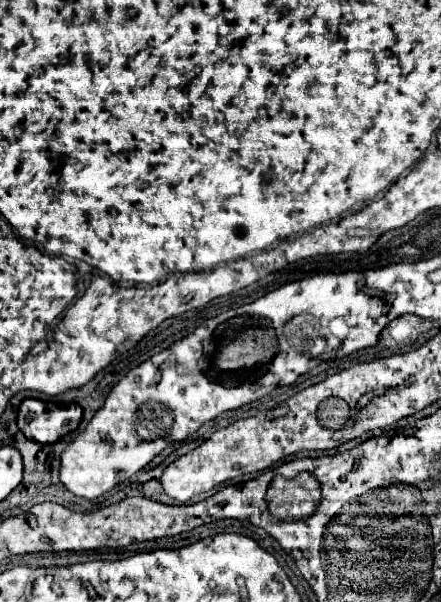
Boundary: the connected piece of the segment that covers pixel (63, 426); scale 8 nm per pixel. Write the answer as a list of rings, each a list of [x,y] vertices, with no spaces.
[[[26,399],[18,407],[18,429],[26,439],[36,443],[56,443],[76,431],[82,409],[76,403],[56,405],[38,399]]]

